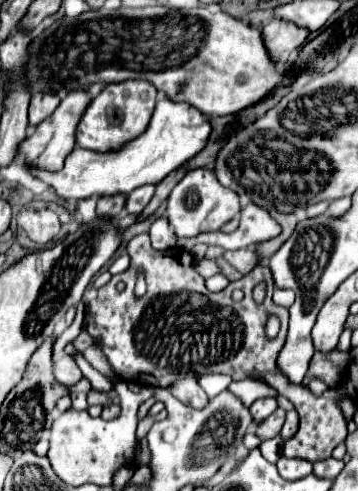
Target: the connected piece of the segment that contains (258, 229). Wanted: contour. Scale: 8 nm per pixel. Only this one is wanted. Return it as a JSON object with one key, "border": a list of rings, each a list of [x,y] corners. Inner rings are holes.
{"border":[[[247,205],[241,211],[241,223],[239,229],[231,233],[214,231],[199,234],[199,237],[179,238],[177,246],[184,251],[191,251],[198,243],[207,245],[221,245],[225,249],[239,249],[239,247],[255,247],[263,241],[269,241],[281,233],[279,223],[257,205]]]}

